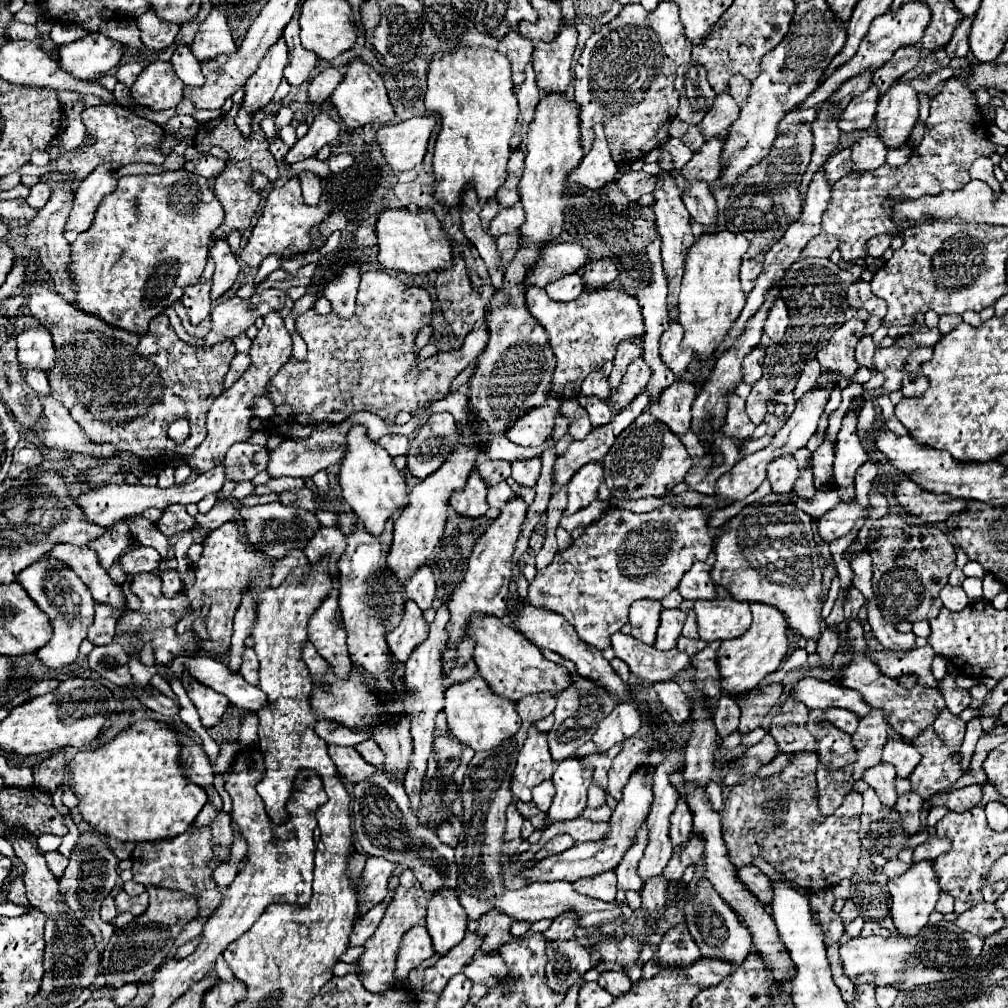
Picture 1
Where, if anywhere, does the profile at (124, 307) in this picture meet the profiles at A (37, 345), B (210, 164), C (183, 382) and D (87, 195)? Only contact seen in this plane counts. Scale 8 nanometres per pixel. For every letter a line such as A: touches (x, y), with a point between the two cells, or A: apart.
A: apart
B: touches (195, 172)
C: touches (112, 324)
D: touches (98, 206)

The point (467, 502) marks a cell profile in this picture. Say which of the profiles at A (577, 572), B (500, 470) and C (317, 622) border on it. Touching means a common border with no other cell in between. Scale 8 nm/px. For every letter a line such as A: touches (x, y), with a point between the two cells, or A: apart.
A: apart
B: touches (481, 477)
C: apart

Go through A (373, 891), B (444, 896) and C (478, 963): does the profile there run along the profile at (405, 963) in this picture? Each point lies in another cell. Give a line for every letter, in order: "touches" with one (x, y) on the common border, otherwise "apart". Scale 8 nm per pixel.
A: apart
B: touches (430, 937)
C: apart

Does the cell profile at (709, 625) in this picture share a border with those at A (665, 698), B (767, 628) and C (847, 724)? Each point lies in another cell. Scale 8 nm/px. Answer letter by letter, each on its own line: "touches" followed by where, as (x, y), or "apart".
A: apart
B: touches (747, 629)
C: apart

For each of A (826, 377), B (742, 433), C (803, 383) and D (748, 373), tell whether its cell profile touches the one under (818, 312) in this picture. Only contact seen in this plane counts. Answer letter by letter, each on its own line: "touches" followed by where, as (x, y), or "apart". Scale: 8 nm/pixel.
A: touches (829, 338)
B: touches (747, 413)
C: touches (800, 372)
D: touches (761, 367)

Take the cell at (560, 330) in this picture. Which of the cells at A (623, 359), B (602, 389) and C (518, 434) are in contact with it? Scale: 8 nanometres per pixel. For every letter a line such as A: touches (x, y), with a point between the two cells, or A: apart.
A: touches (622, 342)
B: touches (586, 376)
C: touches (557, 395)

